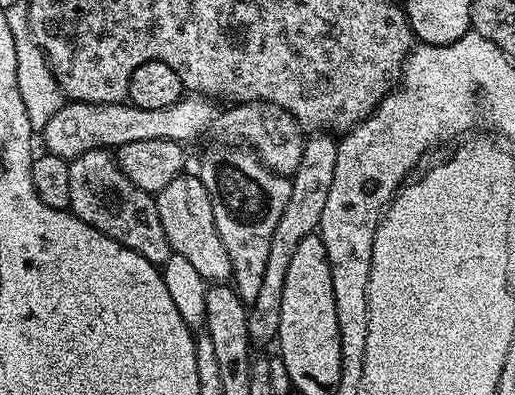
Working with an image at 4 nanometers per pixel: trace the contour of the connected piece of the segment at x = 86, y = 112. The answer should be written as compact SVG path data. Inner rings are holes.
M184 95L180 101L173 103L173 107L161 107L157 111L148 111L146 107L130 103L91 105L87 101L68 100L59 108L57 115L45 123L41 131L42 148L58 157L74 159L85 155L85 151L90 149L114 150L125 143L137 143L141 139L169 139L188 143L210 125L212 128L216 124L216 102L208 97Z

